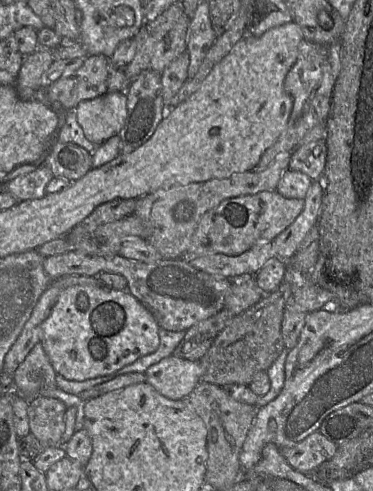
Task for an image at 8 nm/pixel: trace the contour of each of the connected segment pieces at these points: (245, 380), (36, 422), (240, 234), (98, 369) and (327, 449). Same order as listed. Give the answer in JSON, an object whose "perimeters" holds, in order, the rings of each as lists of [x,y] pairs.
{"perimeters":[[[[287,265],[284,281],[276,291],[264,294],[254,306],[234,316],[200,360],[203,369],[201,382],[221,387],[229,384],[250,385],[257,372],[268,370],[285,348],[281,335],[284,311],[291,302],[294,287],[299,286],[303,279],[301,272]]],[[[39,396],[29,400],[27,414],[30,433],[45,448],[63,447],[66,410],[65,404],[55,398]]],[[[262,191],[223,200],[201,217],[187,251],[179,258],[187,261],[221,253],[239,255],[260,242],[273,241],[302,212],[304,199],[285,198],[278,191]]],[[[76,285],[61,292],[50,315],[40,326],[40,344],[56,374],[67,380],[84,381],[115,373],[159,346],[159,325],[151,312],[128,290],[101,285]]],[[[319,430],[290,448],[280,449],[287,463],[297,471],[313,474],[337,452],[338,445],[326,438]]]]}

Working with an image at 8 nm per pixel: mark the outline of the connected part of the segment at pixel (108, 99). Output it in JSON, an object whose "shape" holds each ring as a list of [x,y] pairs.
{"shape":[[[111,92],[76,106],[77,121],[85,137],[96,145],[119,135],[127,118],[126,92]]]}

